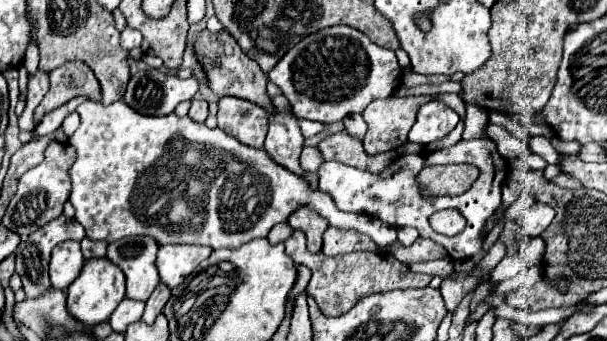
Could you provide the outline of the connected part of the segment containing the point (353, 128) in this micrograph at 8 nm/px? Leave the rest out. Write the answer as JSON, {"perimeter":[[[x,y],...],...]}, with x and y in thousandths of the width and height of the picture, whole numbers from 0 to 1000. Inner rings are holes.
{"perimeter":[[[578,334],[578,340],[572,340],[565,358],[568,358],[568,381],[572,381],[575,393],[582,393],[582,399],[588,399],[588,405],[598,405],[598,399],[601,399],[605,370],[601,370],[601,352],[595,346],[595,334]]]}

